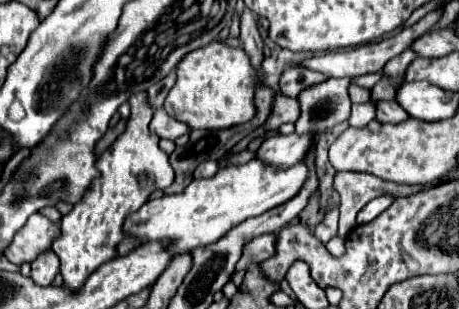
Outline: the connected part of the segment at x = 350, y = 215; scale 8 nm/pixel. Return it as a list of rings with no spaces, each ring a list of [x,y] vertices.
[[[337,173],[335,175],[335,189],[341,195],[341,217],[339,217],[339,237],[347,237],[355,227],[357,213],[375,197],[379,195],[393,195],[397,197],[409,197],[427,189],[433,189],[441,185],[443,181],[431,181],[425,185],[399,185],[389,183],[385,179],[365,175],[365,173]]]

